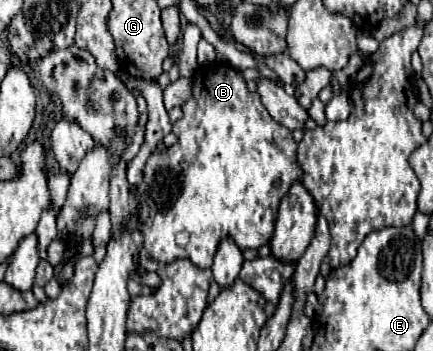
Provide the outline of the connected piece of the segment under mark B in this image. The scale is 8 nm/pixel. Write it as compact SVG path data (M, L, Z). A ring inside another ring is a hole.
M213 63L195 73L191 101L183 105L183 117L173 123L173 133L179 141L161 153L151 153L143 169L143 181L137 185L137 229L143 235L147 257L163 265L189 259L195 267L209 269L223 239L233 239L241 251L263 247L271 239L275 213L283 195L293 181L303 177L299 165L295 165L297 143L291 131L271 119L259 95L247 91L239 71L223 63ZM181 231L189 233L189 243L183 249L175 243Z

